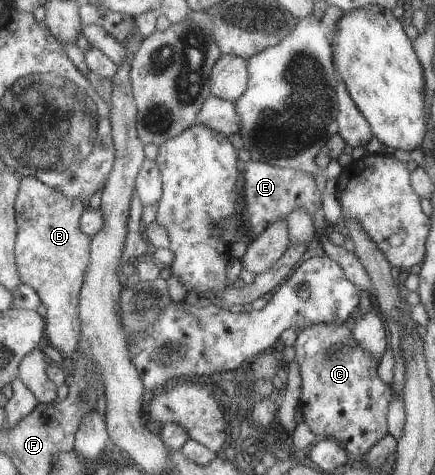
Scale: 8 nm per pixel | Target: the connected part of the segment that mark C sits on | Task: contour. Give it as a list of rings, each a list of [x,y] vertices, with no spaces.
[[[318,323],[301,329],[293,348],[301,379],[298,408],[301,410],[303,421],[312,433],[335,439],[347,453],[360,458],[387,434],[386,409],[392,399],[392,389],[376,374],[379,362],[372,359],[360,345],[356,345],[356,341],[352,339],[352,331],[346,323]]]

